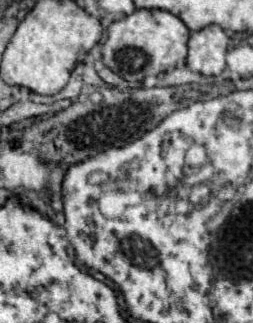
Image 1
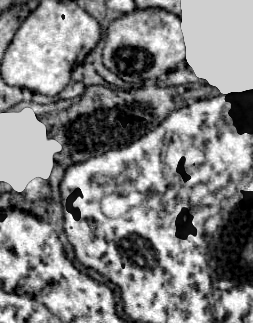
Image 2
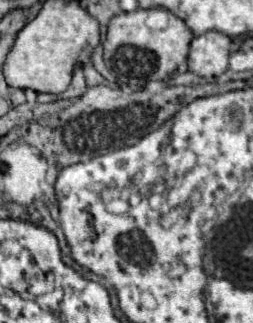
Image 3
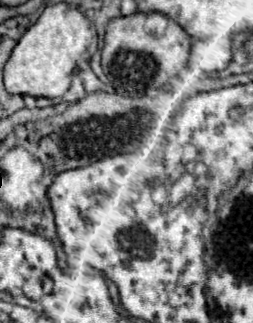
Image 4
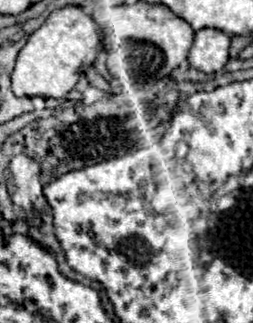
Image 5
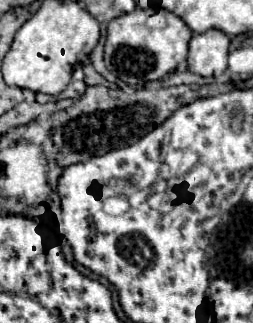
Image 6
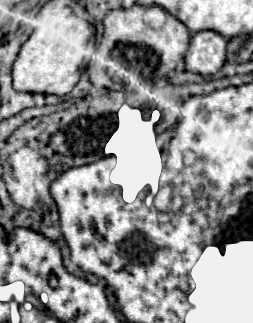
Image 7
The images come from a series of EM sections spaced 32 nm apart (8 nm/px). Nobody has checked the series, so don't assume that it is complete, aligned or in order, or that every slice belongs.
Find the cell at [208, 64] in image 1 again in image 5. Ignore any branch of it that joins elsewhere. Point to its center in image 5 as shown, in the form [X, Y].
[212, 49]

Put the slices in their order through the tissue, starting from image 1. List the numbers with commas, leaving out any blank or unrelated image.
1, 2, 6, 3, 4, 7, 5

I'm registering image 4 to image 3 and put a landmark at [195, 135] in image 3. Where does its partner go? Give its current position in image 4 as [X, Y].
[197, 130]

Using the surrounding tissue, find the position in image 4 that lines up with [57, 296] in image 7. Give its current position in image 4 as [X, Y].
[51, 299]

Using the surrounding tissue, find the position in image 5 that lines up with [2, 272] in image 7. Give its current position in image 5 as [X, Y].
[0, 275]

